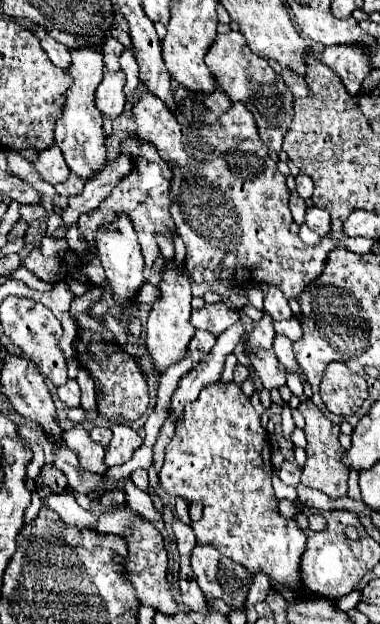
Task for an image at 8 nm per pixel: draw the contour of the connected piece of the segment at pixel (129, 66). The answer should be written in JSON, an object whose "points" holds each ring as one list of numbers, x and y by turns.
{"points":[[128,47,120,55,120,65,122,65,122,69,126,73,126,79,128,79,126,87,124,87,124,93,126,93,126,97,130,97,136,91,140,79,138,79,138,63,136,63,136,59,134,59,134,55]]}

